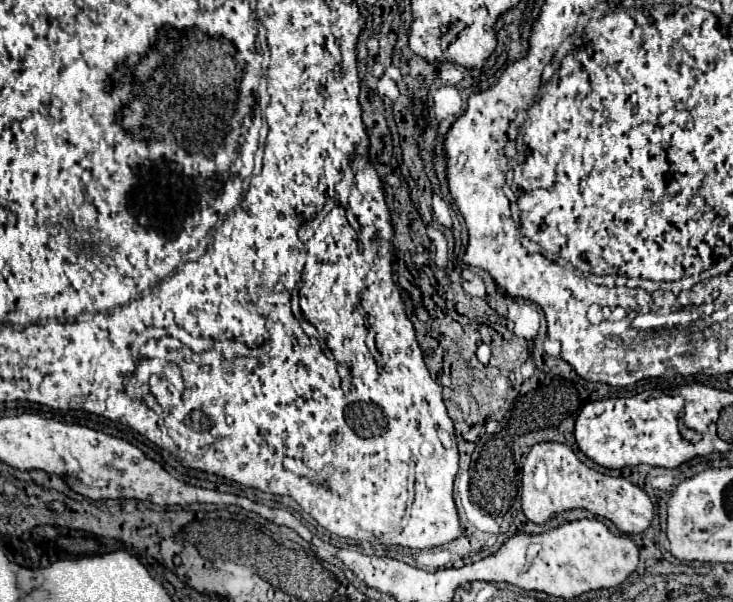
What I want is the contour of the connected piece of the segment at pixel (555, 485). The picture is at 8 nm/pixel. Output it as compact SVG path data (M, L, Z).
M536 443L530 449L522 467L522 513L528 521L544 525L546 521L570 509L586 509L598 517L610 519L612 523L618 523L624 513L624 525L616 527L628 535L648 529L654 517L650 497L638 485L630 483L626 477L612 477L592 471L576 457L572 447L564 443Z

